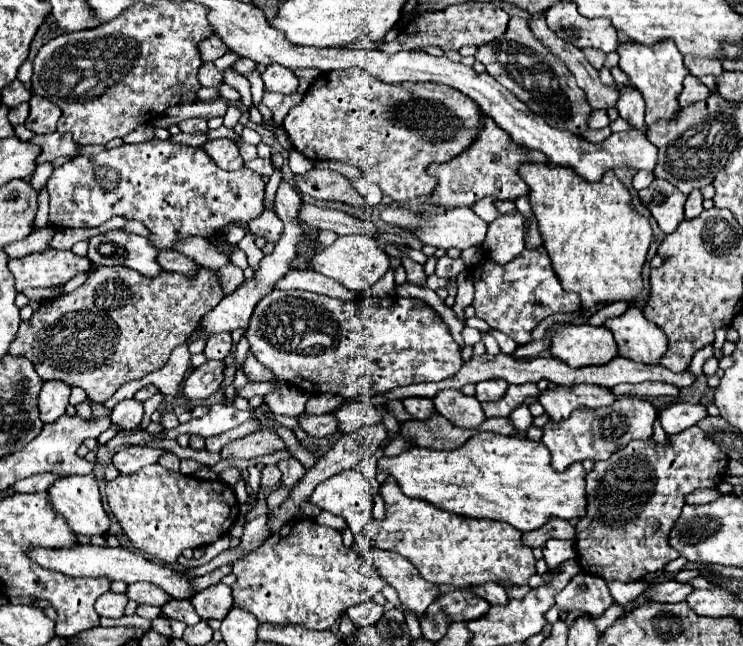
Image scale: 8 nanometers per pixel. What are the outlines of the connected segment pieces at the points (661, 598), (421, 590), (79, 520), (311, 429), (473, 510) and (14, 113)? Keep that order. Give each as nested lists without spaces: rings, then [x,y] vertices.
[[[666,580],[648,588],[648,598],[656,602],[684,602],[690,592],[692,592],[690,582],[680,584],[676,580]]]
[[[376,550],[374,562],[380,570],[380,576],[396,590],[398,600],[402,602],[404,610],[410,610],[416,618],[420,618],[426,608],[440,596],[438,586],[426,582],[418,572],[402,556],[388,550]]]
[[[66,476],[66,478],[58,478],[48,490],[48,502],[50,502],[50,508],[62,516],[66,520],[66,524],[78,532],[78,534],[86,534],[86,536],[92,536],[92,534],[106,534],[108,532],[108,514],[104,512],[102,508],[102,500],[100,500],[100,492],[98,492],[98,484],[94,480],[94,476]]]
[[[322,414],[322,416],[306,416],[300,418],[300,426],[314,438],[328,438],[338,432],[338,418],[334,414]]]
[[[478,432],[474,434],[472,438],[468,438],[466,444],[462,444],[460,448],[456,450],[432,450],[432,448],[422,448],[422,446],[410,446],[406,448],[402,454],[398,456],[382,456],[378,460],[378,472],[386,472],[388,476],[396,478],[396,482],[400,484],[402,492],[406,496],[412,496],[412,498],[420,498],[420,500],[426,500],[430,504],[434,504],[436,508],[442,508],[446,512],[452,512],[452,514],[458,514],[458,516],[468,516],[468,518],[488,518],[488,520],[500,520],[500,522],[508,522],[510,526],[514,526],[516,530],[520,532],[530,532],[530,530],[536,530],[540,528],[548,516],[558,516],[558,518],[564,518],[564,520],[572,520],[572,518],[580,518],[584,516],[584,508],[586,508],[586,472],[582,468],[580,462],[568,466],[564,472],[556,472],[552,470],[550,466],[550,456],[548,456],[548,449],[541,441],[528,440],[528,438],[518,438],[518,436],[502,436],[502,434],[496,434],[496,432]]]
[[[26,102],[20,104],[18,108],[12,108],[10,114],[8,114],[8,120],[10,120],[14,126],[16,126],[16,124],[24,124],[26,118],[28,118],[28,104],[26,104]]]

